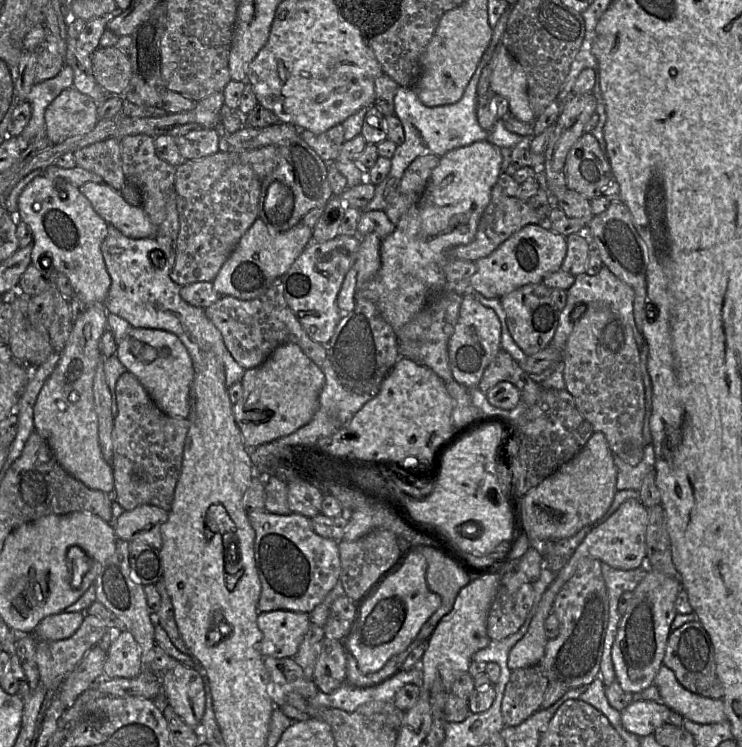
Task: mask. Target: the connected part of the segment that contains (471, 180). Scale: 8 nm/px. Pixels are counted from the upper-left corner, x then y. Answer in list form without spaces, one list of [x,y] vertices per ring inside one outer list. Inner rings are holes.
[[[477,141],[468,146],[449,151],[440,158],[419,202],[402,216],[395,231],[381,240],[381,267],[375,278],[361,295],[373,301],[382,317],[388,322],[397,337],[406,324],[437,295],[445,291],[445,266],[448,252],[453,247],[467,245],[475,237],[480,219],[490,202],[493,186],[502,173],[503,155],[500,147],[488,141]]]

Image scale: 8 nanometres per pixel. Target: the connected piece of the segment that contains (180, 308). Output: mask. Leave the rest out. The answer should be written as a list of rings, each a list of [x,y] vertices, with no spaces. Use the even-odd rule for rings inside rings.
[[[108,224],[107,236],[101,245],[104,262],[111,277],[111,286],[106,299],[103,302],[105,309],[110,313],[125,319],[133,327],[160,329],[177,335],[188,349],[195,372],[202,370],[204,354],[207,352],[214,352],[225,366],[225,384],[227,388],[230,388],[236,382],[242,381],[246,369],[243,368],[228,351],[221,332],[206,316],[205,309],[193,306],[182,299],[180,296],[181,286],[175,283],[170,276],[174,266],[170,269],[169,263],[159,266],[155,266],[152,263],[150,253],[157,249],[159,249],[159,244],[155,238],[128,238],[117,228]]]

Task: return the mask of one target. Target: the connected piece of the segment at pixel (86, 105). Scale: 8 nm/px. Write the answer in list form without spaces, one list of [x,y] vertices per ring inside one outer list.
[[[74,86],[63,90],[46,108],[45,137],[54,145],[90,133],[98,121],[97,104]]]

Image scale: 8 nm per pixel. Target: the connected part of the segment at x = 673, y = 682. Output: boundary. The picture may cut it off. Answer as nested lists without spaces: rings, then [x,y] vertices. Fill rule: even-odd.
[[[662,664],[654,678],[662,703],[698,724],[719,723],[726,720],[722,699],[711,699],[685,689],[674,672]]]

